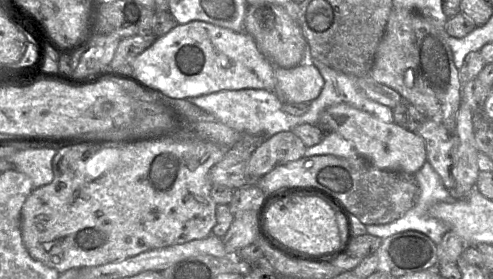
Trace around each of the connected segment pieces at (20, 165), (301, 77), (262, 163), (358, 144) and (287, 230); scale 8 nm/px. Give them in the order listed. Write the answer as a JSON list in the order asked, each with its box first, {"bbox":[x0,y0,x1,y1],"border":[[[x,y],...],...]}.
[{"bbox":[9,147,57,188],"border":[[[50,147],[28,148],[9,158],[15,169],[29,176],[33,187],[38,188],[53,181],[52,160],[56,153],[57,149]]]},{"bbox":[274,62,324,104],"border":[[[302,62],[293,68],[274,68],[275,91],[285,103],[310,104],[321,93],[324,79],[310,62]]]},{"bbox":[248,131,305,179],"border":[[[292,131],[279,132],[260,141],[250,156],[248,175],[260,179],[275,167],[304,157],[305,144]]]},{"bbox":[318,103,426,175],"border":[[[345,103],[324,110],[318,123],[329,125],[334,132],[351,141],[359,156],[380,170],[414,175],[426,162],[425,143],[417,132],[410,132],[395,123],[385,123]]]},{"bbox":[265,196,343,254],"border":[[[295,196],[273,204],[266,212],[265,223],[279,242],[308,254],[333,252],[343,241],[333,207],[318,196]]]}]

